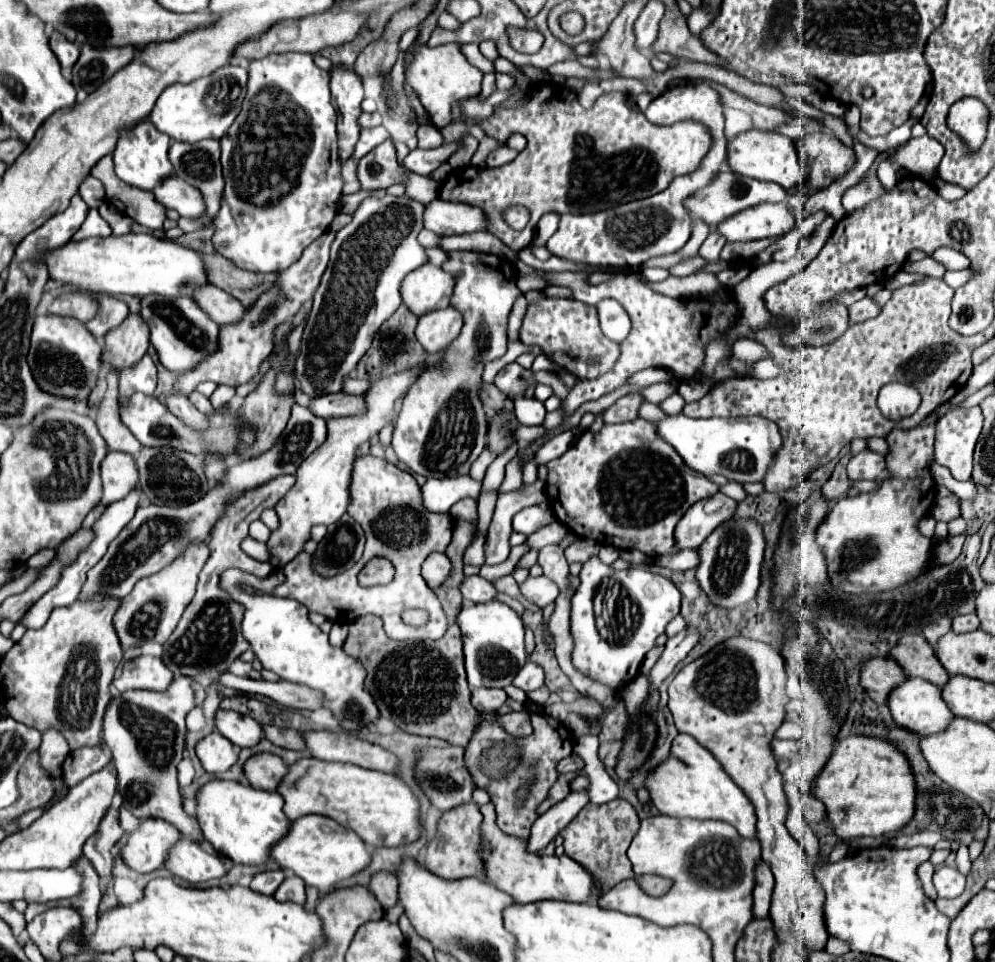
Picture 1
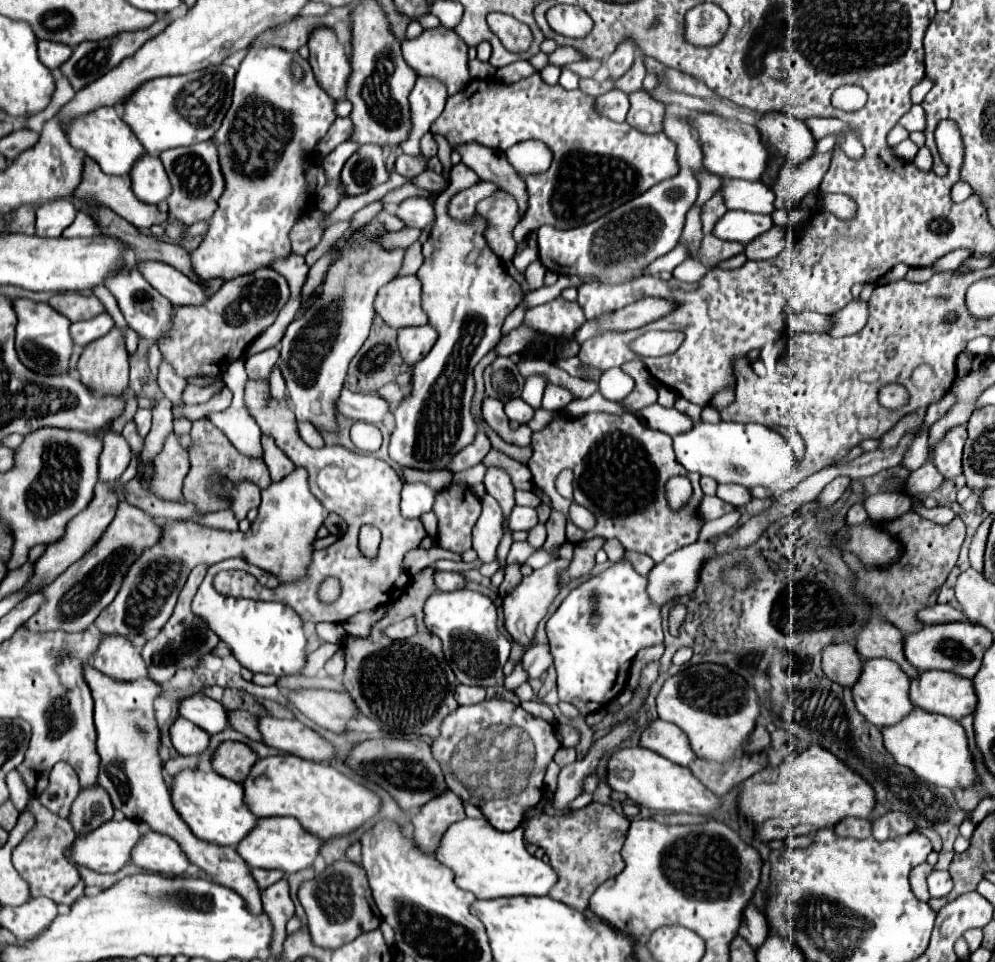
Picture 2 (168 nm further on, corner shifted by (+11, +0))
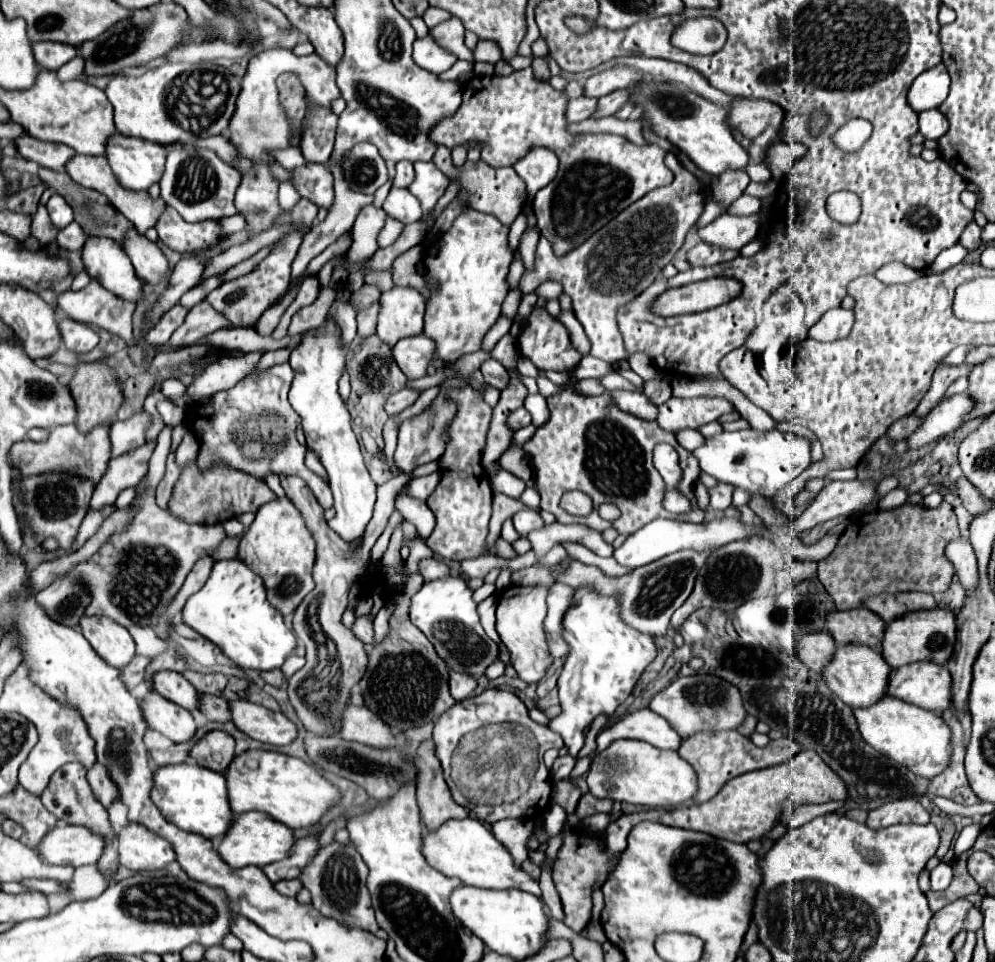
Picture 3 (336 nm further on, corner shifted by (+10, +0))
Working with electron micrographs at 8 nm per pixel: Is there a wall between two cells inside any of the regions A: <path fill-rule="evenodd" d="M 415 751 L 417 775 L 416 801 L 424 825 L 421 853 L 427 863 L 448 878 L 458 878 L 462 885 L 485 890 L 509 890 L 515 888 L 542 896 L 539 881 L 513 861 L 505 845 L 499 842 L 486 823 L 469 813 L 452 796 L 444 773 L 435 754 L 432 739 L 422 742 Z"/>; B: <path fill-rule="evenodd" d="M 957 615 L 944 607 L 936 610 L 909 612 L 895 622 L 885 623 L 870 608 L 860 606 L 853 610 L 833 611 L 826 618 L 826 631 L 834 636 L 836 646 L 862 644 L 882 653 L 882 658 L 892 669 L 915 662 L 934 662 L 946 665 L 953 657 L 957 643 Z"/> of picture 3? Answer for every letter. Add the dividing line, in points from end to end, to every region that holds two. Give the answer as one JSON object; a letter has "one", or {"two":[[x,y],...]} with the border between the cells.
{"A":{"two":[[471,815],[462,818],[450,818],[435,830],[427,830],[425,832]]},"B":{"two":[[886,623],[881,638],[881,651]]}}

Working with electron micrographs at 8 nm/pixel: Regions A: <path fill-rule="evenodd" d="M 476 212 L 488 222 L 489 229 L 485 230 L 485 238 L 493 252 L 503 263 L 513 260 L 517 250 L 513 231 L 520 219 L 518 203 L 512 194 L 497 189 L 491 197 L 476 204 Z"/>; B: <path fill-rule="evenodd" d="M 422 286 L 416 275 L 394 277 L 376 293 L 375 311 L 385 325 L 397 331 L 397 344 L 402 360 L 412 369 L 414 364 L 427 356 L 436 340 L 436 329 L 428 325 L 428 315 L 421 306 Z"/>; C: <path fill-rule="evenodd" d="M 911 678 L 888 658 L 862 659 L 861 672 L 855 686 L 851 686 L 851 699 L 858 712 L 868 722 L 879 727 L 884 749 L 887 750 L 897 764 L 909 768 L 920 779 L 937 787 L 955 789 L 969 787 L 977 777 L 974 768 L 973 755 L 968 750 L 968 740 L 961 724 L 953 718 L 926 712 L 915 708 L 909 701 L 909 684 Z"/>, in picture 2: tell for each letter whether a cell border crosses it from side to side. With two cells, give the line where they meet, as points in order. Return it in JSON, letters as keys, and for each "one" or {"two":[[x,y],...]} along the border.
{"A":"one","B":{"two":[[427,325],[414,325],[396,330]]},"C":{"two":[[914,707],[898,721],[891,725],[879,727]]}}

